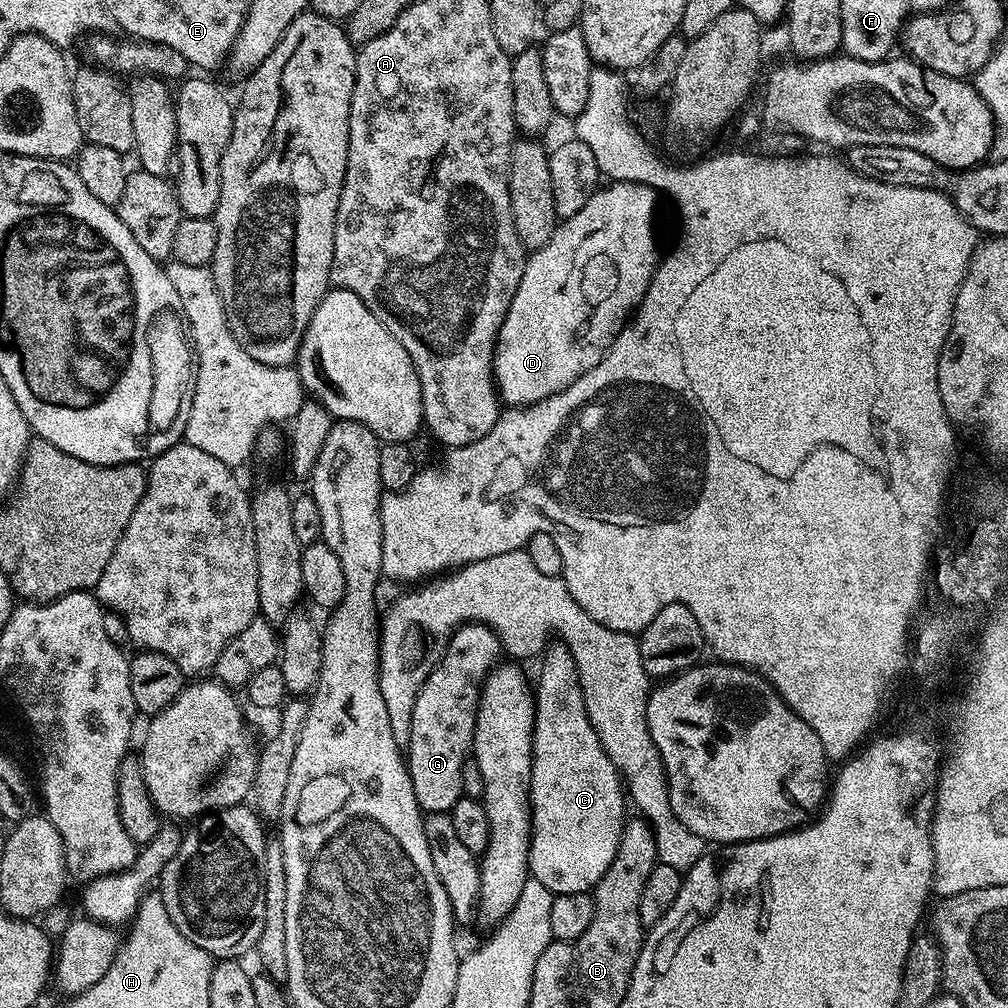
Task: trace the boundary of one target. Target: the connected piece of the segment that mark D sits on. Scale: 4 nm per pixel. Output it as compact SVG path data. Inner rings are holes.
M612 182L601 187L590 198L590 202L578 210L578 214L561 219L557 223L552 238L546 242L546 246L535 249L524 261L524 273L522 282L518 282L518 290L510 302L510 310L500 327L500 333L496 336L496 351L492 353L492 375L496 381L497 393L505 405L523 406L536 404L547 396L558 394L570 387L575 380L582 378L582 374L589 372L608 353L608 348L614 342L614 338L624 329L630 317L638 307L638 301L644 296L645 288L650 286L652 276L656 273L658 255L656 256L656 189L645 184L625 184Z

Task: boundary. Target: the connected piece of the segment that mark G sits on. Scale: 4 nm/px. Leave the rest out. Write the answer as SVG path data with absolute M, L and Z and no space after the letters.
M461 624L450 638L444 657L426 678L422 690L418 690L406 763L414 786L414 798L425 813L451 813L453 806L464 796L462 766L469 763L472 756L480 690L501 656L500 637L492 629L485 624Z

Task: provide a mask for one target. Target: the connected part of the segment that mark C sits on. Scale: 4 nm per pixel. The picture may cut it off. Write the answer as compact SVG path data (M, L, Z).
M563 642L549 643L542 653L540 662L540 685L537 683L534 688L536 725L532 735L532 841L528 855L528 870L531 879L542 882L542 886L546 886L555 895L578 894L579 892L591 893L595 889L596 883L602 878L602 874L606 874L606 870L610 870L610 862L614 862L614 858L618 854L618 842L622 838L622 830L626 823L626 815L624 816L626 789L620 773L617 772L614 762L610 762L610 758L590 722L588 703L584 700L582 686L580 685L580 671L576 669L576 663L568 647Z

